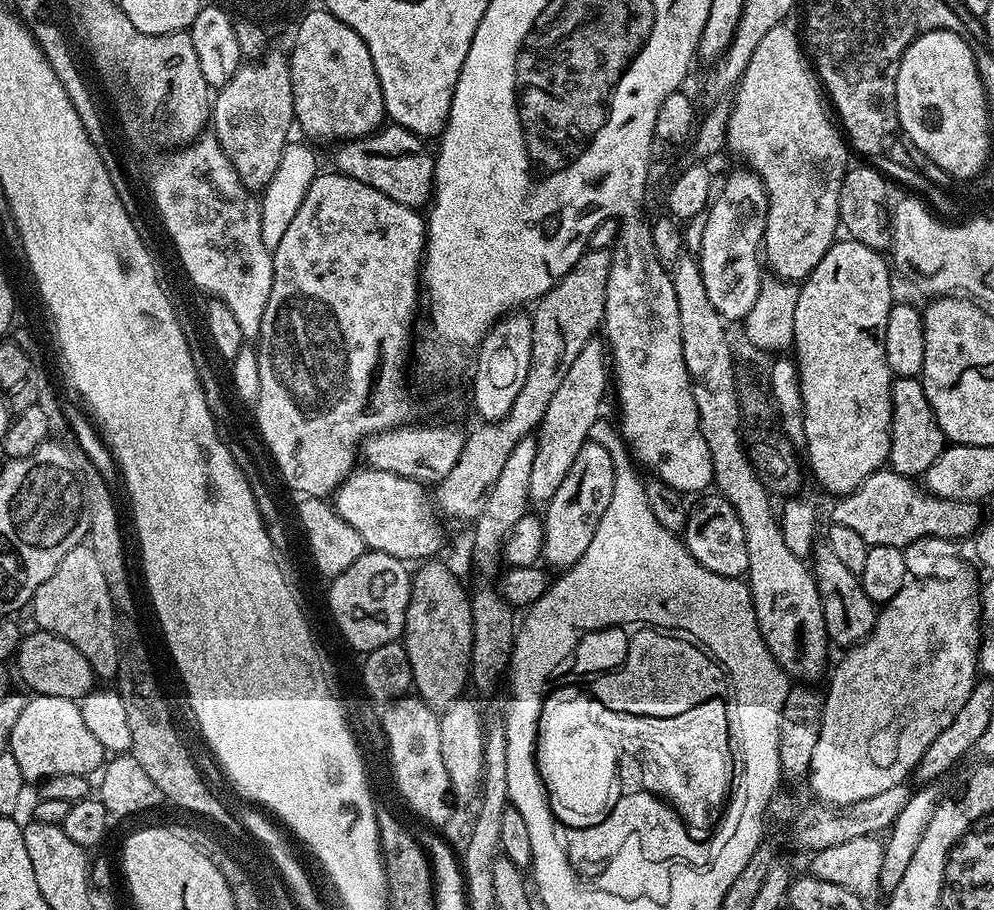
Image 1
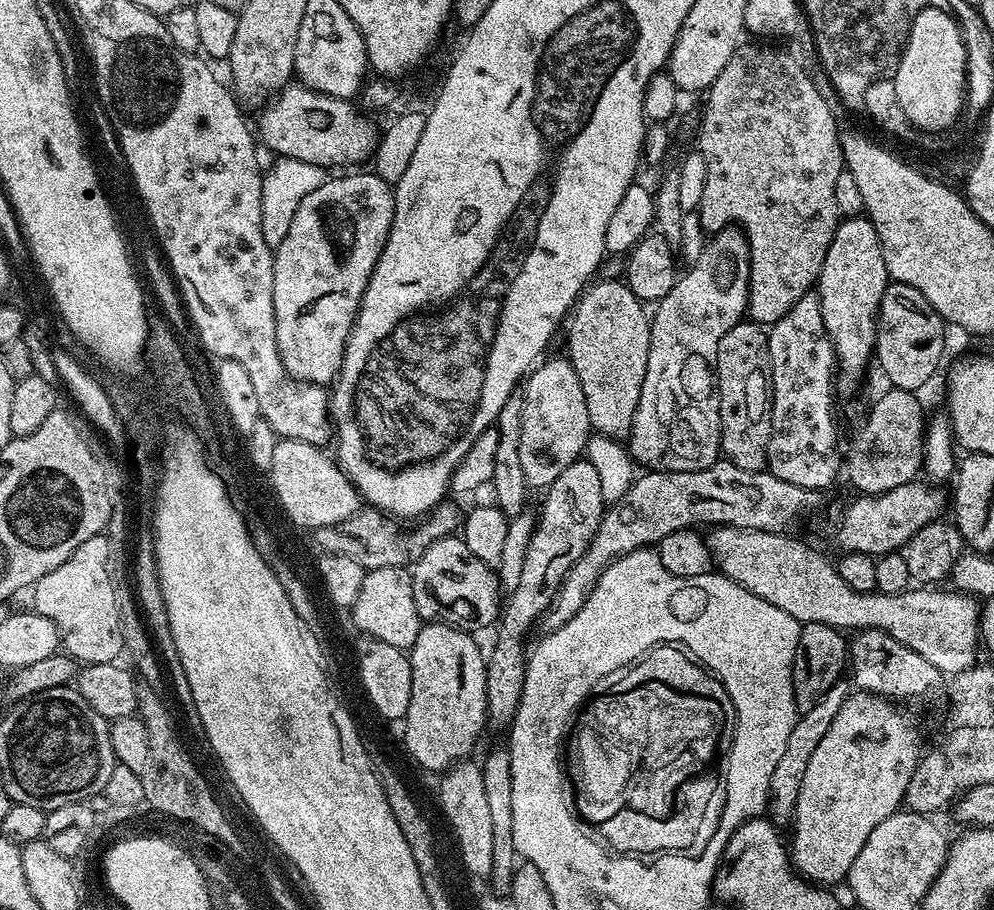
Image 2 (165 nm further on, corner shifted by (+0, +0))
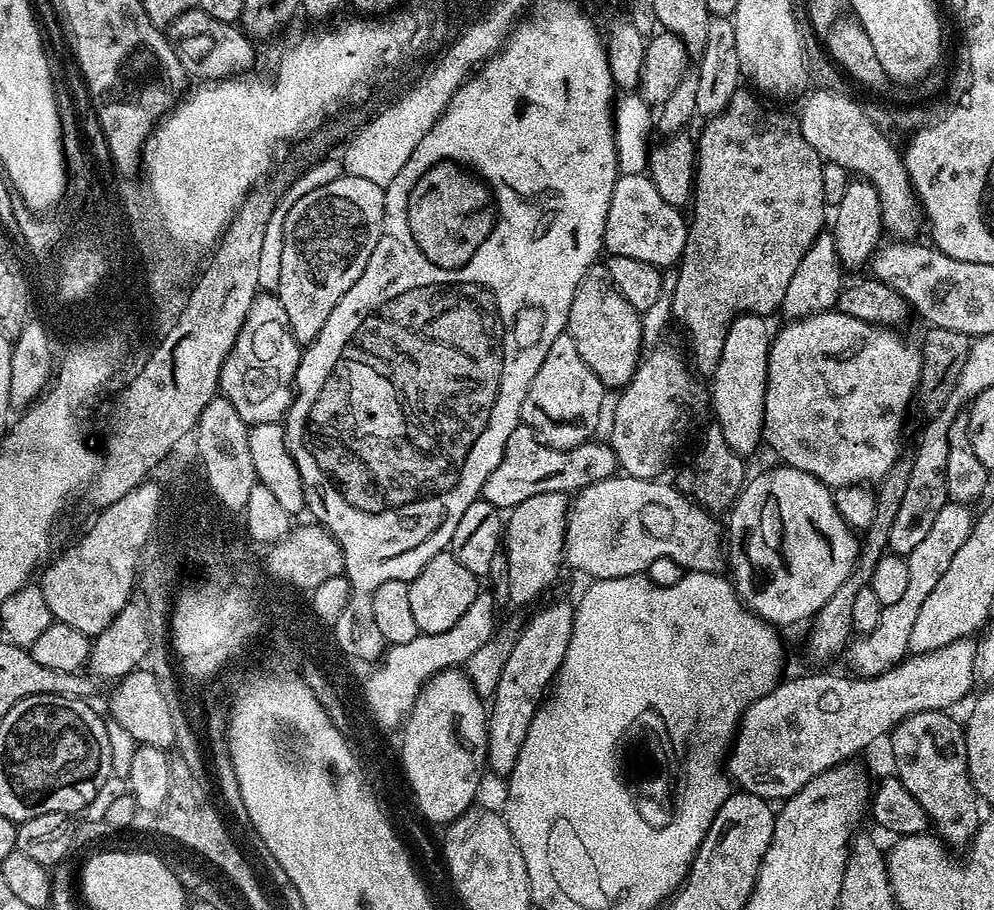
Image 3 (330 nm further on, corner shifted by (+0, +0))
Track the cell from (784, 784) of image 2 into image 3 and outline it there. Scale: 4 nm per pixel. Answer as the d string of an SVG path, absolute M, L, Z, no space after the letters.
M950 502L942 506L942 510L938 510L938 518L934 518L934 526L930 526L930 534L926 534L926 538L922 538L922 542L918 542L918 546L914 546L914 550L906 558L910 579L904 597L893 604L886 604L882 610L882 618L878 618L878 626L874 626L874 630L857 635L847 645L848 664L857 677L867 678L890 672L909 655L910 630L914 630L918 610L922 602L930 598L930 590L934 590L942 574L946 574L950 562L954 562L954 554L958 554L958 550L962 550L962 546L970 538L974 523L972 510L967 504L955 502Z

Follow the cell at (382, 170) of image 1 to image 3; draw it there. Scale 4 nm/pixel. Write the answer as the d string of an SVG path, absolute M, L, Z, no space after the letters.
M198 6L174 18L174 22L166 29L166 35L175 42L174 47L185 73L189 77L197 76L195 79L200 82L223 80L233 74L247 73L251 69L248 67L256 60L256 52L252 49L253 41L243 27L218 22L218 18L210 18L210 14L206 14Z

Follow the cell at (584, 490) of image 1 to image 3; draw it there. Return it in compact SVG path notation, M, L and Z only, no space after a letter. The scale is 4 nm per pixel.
M562 492L534 494L507 513L502 528L502 554L509 559L510 601L528 604L556 580L564 559L564 531L568 525L569 497Z

